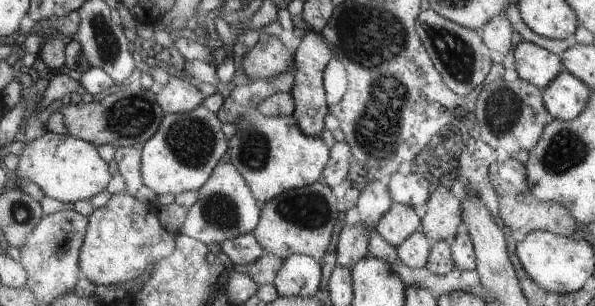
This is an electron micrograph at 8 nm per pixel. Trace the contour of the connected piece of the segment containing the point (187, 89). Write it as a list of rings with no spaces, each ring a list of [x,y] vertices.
[[[171,76],[166,86],[155,89],[156,102],[162,107],[164,114],[187,113],[202,105],[206,99],[197,85]]]

